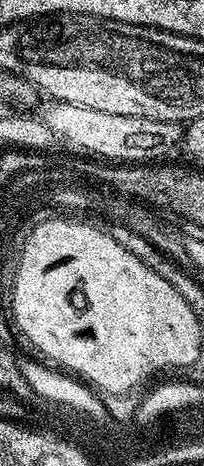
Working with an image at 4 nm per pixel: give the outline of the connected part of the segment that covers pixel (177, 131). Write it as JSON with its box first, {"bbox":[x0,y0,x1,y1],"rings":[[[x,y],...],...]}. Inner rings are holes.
{"bbox":[41,102,185,164],"rings":[[[66,102],[49,104],[48,108],[41,112],[41,119],[47,123],[49,130],[53,130],[56,137],[62,141],[65,139],[79,148],[84,148],[84,153],[103,162],[126,162],[128,164],[155,162],[166,157],[163,155],[173,151],[178,144],[180,147],[185,136],[184,125],[174,120],[109,114],[105,110],[93,110],[80,104]]]}

